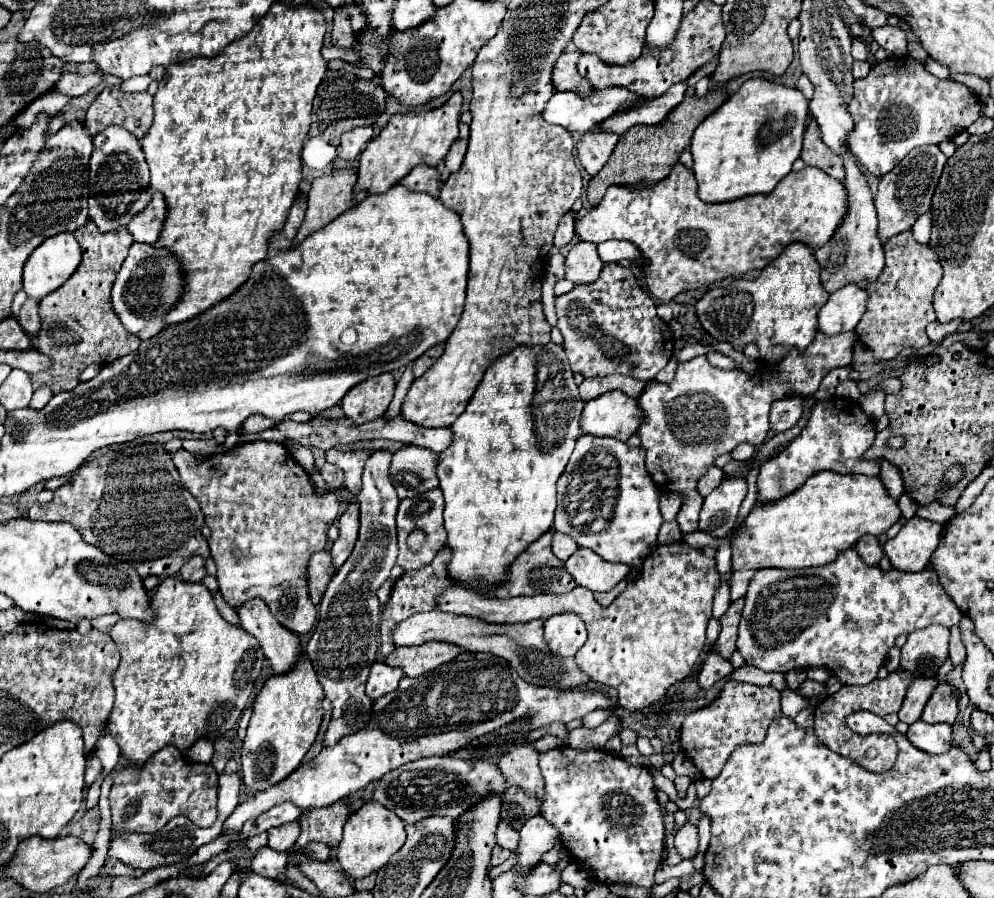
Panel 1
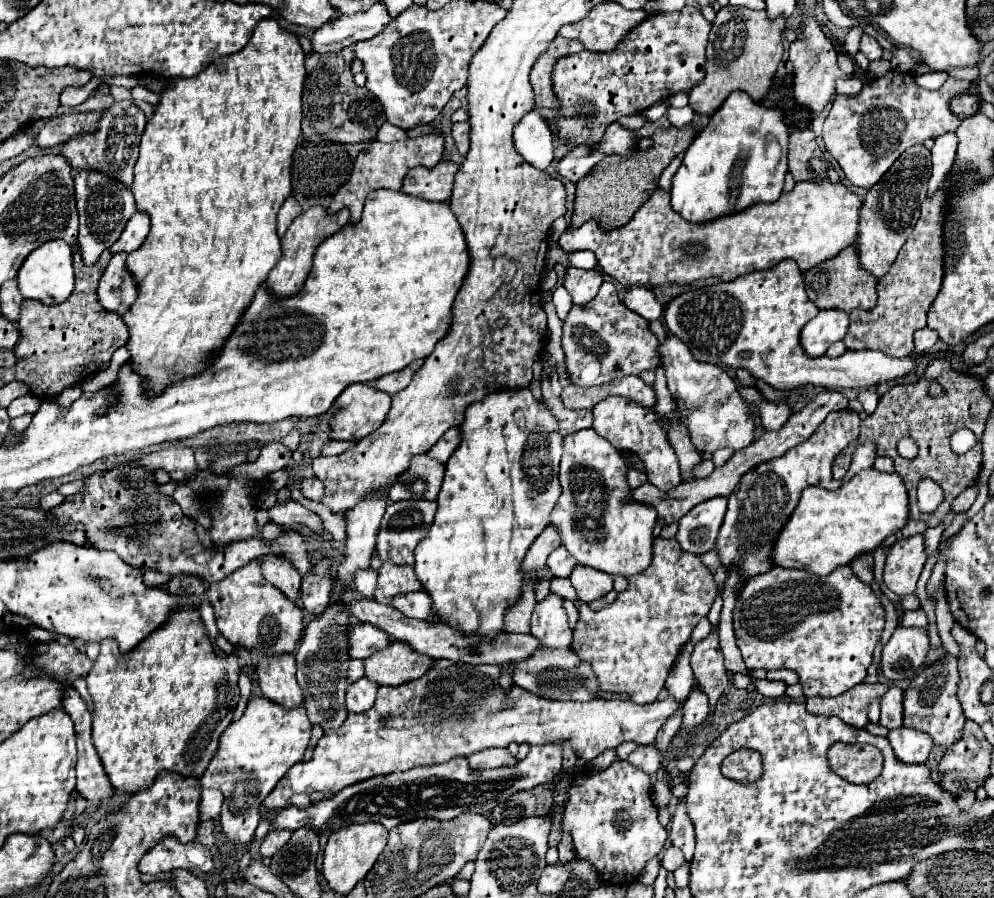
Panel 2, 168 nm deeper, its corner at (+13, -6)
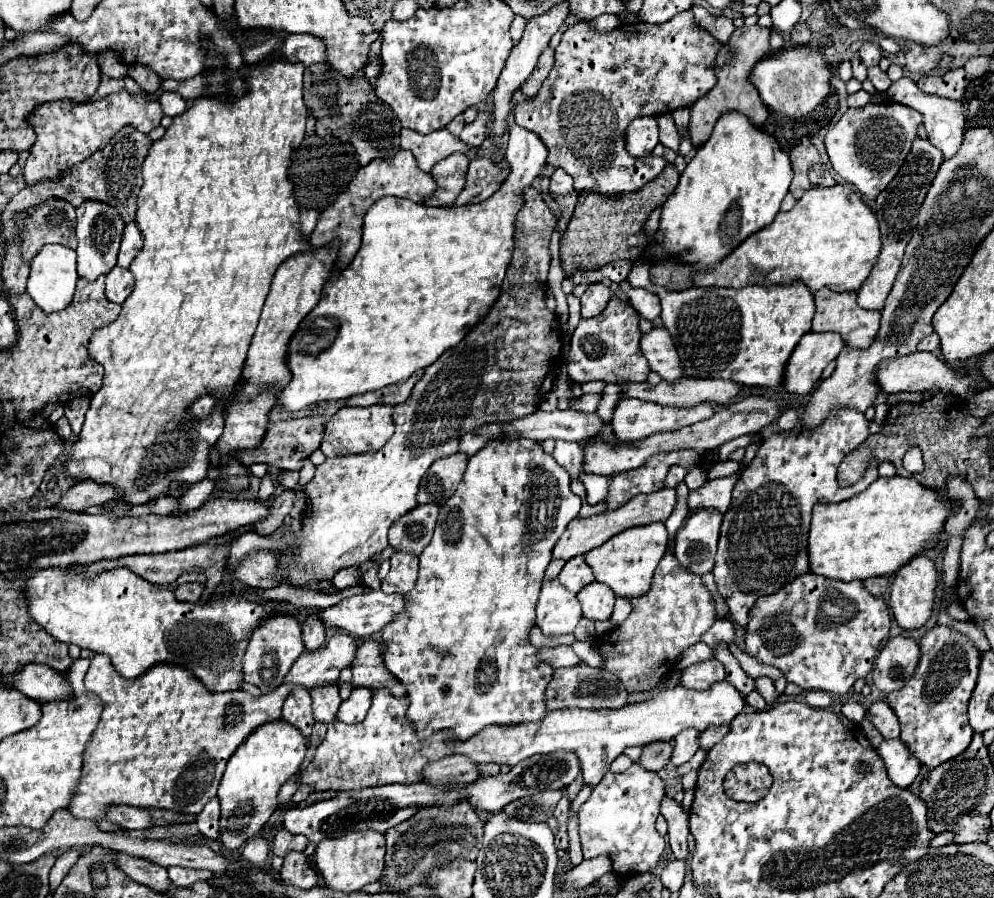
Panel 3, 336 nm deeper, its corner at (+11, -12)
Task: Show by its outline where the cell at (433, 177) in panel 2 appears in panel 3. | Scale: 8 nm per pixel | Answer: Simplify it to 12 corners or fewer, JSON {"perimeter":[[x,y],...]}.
{"perimeter":[[454,153],[442,161],[442,181],[426,205],[452,205],[464,187],[470,159]]}

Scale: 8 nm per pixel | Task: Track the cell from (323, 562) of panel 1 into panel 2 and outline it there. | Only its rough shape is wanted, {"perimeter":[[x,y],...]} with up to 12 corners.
{"perimeter":[[260,559],[262,575],[300,601],[302,577],[288,559]]}

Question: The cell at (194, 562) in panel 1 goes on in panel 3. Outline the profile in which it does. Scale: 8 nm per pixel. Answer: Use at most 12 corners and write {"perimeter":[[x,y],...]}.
{"perimeter":[[202,583],[178,585],[178,601],[198,603],[204,593]]}

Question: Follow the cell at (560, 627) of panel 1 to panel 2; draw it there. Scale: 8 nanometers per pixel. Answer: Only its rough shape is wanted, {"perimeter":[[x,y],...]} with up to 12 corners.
{"perimeter":[[560,595],[532,611],[532,635],[544,647],[568,649],[572,631]]}

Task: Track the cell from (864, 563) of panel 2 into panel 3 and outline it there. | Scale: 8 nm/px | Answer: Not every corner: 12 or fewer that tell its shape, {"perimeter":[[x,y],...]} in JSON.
{"perimeter":[[868,577],[864,583],[868,593],[884,595],[888,577]]}

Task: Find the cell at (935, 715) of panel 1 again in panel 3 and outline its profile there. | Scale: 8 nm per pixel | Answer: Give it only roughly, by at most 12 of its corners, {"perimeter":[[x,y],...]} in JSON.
{"perimeter":[[948,627],[920,641],[888,703],[930,769],[972,741],[978,649]]}

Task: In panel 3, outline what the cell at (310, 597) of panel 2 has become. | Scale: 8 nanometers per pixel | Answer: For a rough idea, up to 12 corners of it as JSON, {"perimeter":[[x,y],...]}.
{"perimeter":[[308,613],[302,625],[306,651],[324,645],[326,627],[320,617]]}

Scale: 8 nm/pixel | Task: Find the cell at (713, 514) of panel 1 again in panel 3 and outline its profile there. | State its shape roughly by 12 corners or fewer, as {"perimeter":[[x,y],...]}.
{"perimeter":[[690,511],[674,537],[676,559],[712,571],[722,513]]}

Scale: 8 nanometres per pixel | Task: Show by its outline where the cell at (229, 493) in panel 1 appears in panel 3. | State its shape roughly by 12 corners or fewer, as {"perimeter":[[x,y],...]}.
{"perimeter":[[294,613],[262,619],[242,659],[262,693],[282,685],[304,651]]}

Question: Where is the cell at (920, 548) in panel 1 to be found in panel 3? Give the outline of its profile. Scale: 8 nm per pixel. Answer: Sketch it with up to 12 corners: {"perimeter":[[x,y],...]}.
{"perimeter":[[916,555],[892,579],[890,607],[900,627],[928,621],[938,573]]}

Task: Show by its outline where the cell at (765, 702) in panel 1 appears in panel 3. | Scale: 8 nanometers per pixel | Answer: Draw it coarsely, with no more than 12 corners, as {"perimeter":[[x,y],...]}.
{"perimeter":[[760,763],[736,765],[726,795],[754,803],[770,791],[772,775]]}

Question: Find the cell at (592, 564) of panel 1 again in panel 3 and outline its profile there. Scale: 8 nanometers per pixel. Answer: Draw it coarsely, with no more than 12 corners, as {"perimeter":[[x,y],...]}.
{"perimeter":[[594,581],[576,597],[584,617],[602,621],[612,615],[616,595]]}

